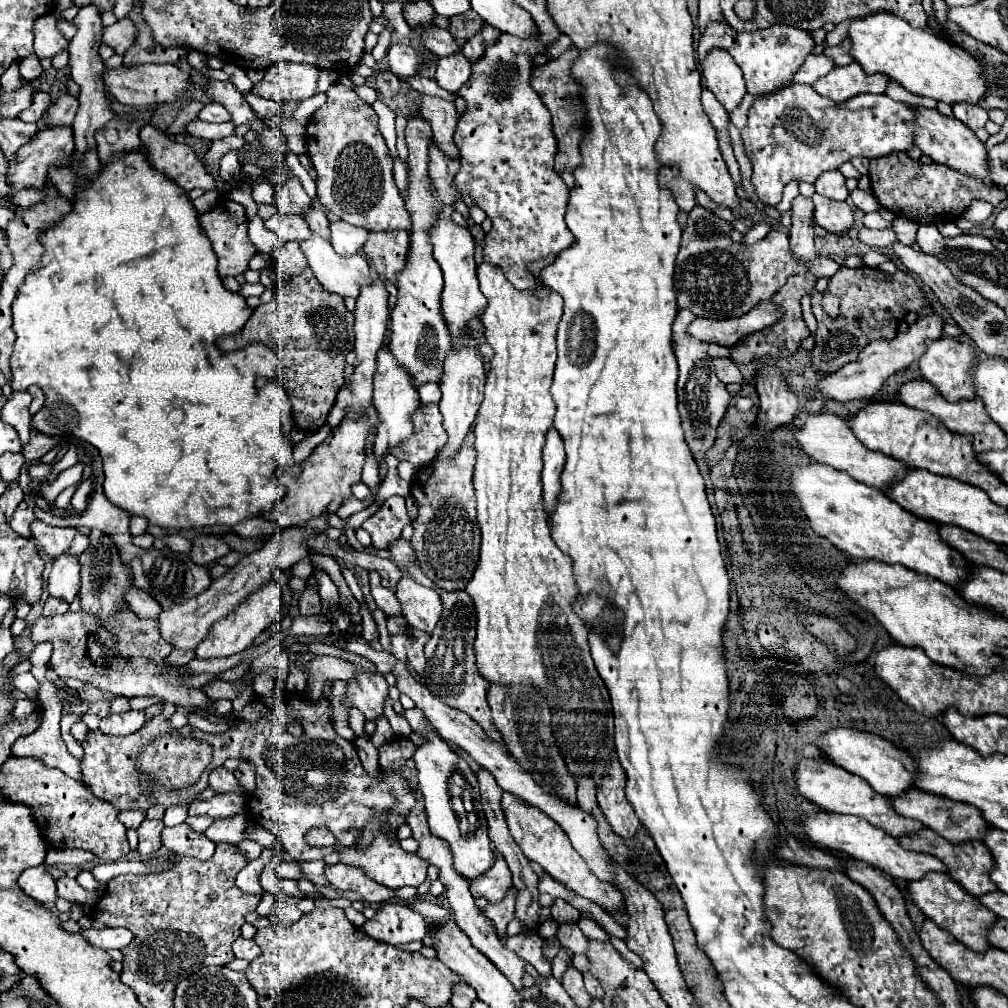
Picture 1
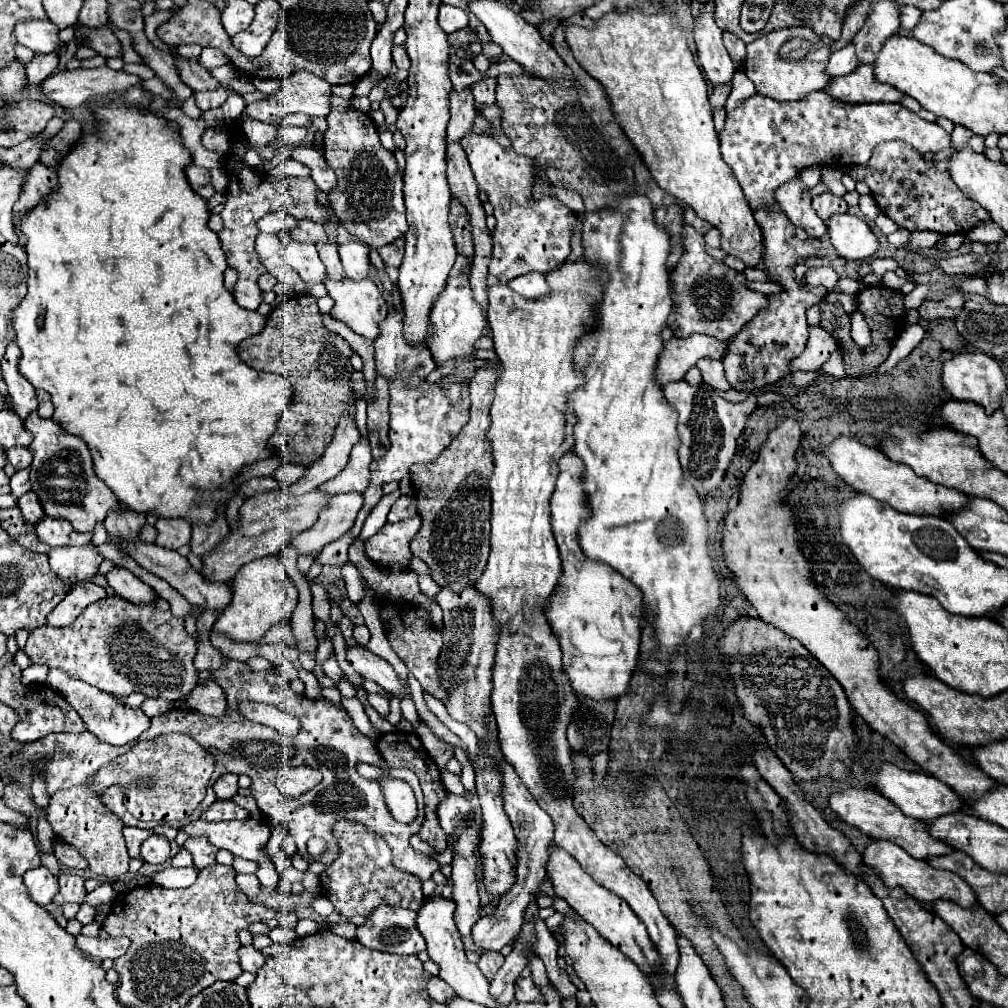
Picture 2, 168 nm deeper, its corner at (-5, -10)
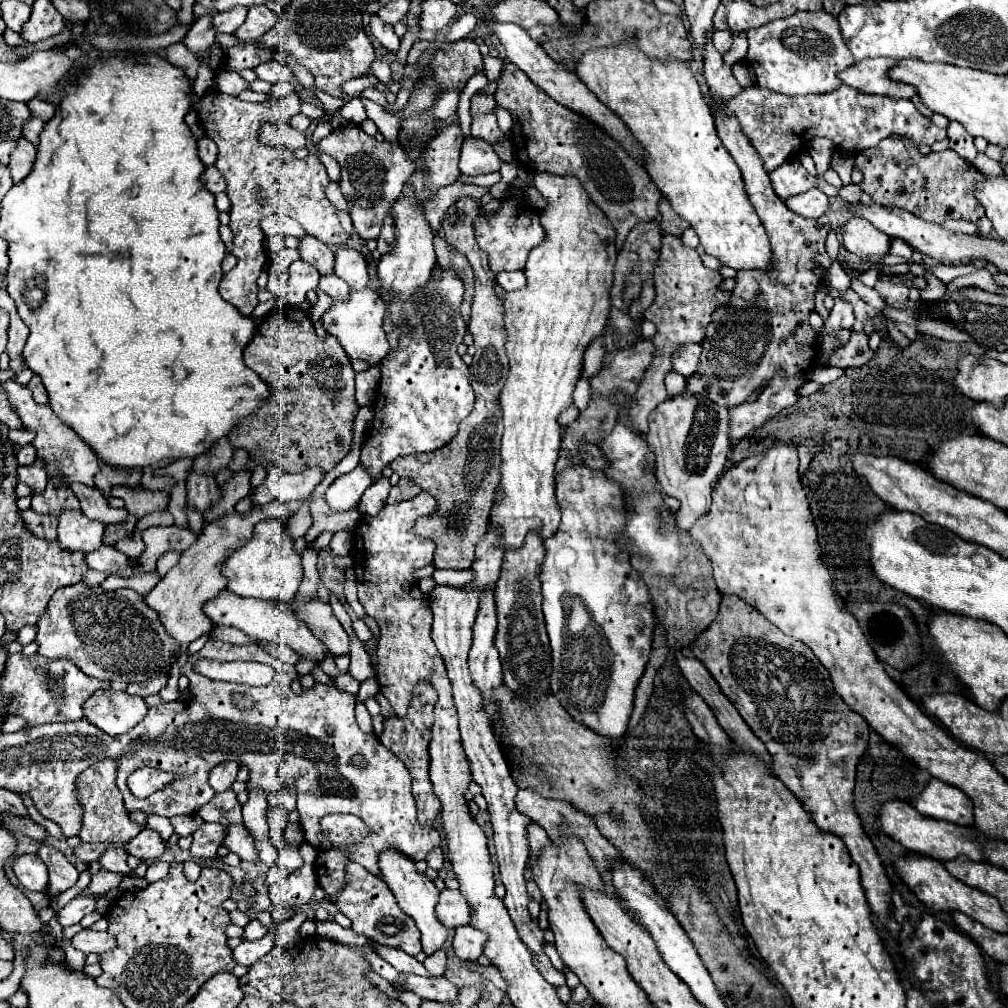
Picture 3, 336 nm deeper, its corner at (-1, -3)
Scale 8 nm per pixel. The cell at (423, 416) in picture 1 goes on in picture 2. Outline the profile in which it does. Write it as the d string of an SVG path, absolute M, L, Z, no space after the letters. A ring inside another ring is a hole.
M454 378L440 380L436 384L428 384L426 380L418 384L418 388L410 388L402 384L402 380L390 382L390 448L382 458L374 458L370 462L370 484L364 492L364 508L358 512L358 518L350 532L336 542L330 542L322 556L316 558L318 564L330 564L330 566L344 566L348 562L348 548L354 542L354 538L360 534L362 524L368 516L368 512L374 508L374 504L382 496L382 484L388 484L392 480L402 480L408 476L408 470L416 462L432 462L440 456L440 452L456 438L456 434L464 428L464 424L470 419L471 401L469 398L468 382L462 382L462 394L456 402L452 401L447 392L449 384L456 382ZM402 392L412 392L408 398L402 400Z

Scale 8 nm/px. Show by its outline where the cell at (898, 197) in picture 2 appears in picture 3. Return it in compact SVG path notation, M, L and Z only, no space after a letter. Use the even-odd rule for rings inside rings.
M890 135L874 149L858 153L854 167L864 175L864 181L860 183L862 191L878 205L904 209L932 223L942 223L946 219L978 221L984 217L984 209L974 197L974 181L980 173L972 163L962 161L952 149L922 155L908 137Z

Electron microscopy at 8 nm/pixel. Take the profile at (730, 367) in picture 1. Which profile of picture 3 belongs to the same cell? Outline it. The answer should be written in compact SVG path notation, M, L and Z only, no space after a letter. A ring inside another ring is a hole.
M686 345L686 349L682 349L678 357L674 357L674 369L686 377L694 375L700 369L700 353L700 345Z

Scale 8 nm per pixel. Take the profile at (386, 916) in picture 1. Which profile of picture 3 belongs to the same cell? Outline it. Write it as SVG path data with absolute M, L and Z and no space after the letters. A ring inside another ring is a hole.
M350 863L346 867L346 889L330 899L350 921L352 921L352 931L364 935L370 941L376 941L386 947L402 949L408 955L418 955L422 951L420 947L420 933L414 921L398 907L396 897L388 889L388 885L378 877L368 873L362 865Z

